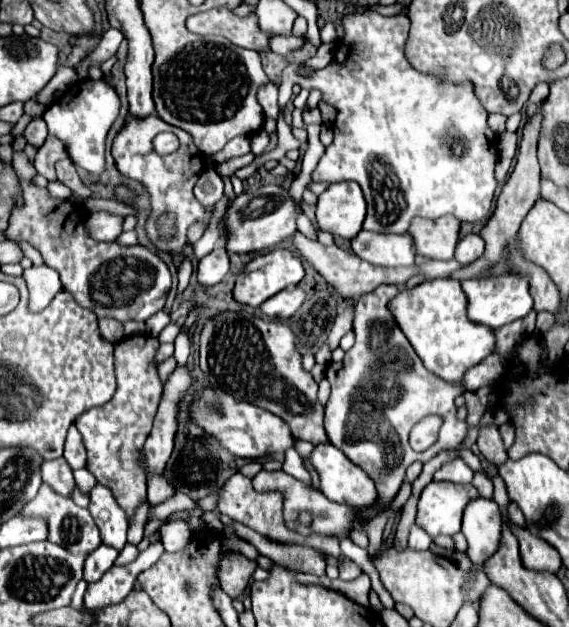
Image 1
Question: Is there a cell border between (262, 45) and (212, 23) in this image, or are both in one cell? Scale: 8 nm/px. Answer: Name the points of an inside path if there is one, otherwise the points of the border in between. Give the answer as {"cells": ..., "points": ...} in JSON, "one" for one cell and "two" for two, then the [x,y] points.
{"cells":"one","points":[[252,30]]}

